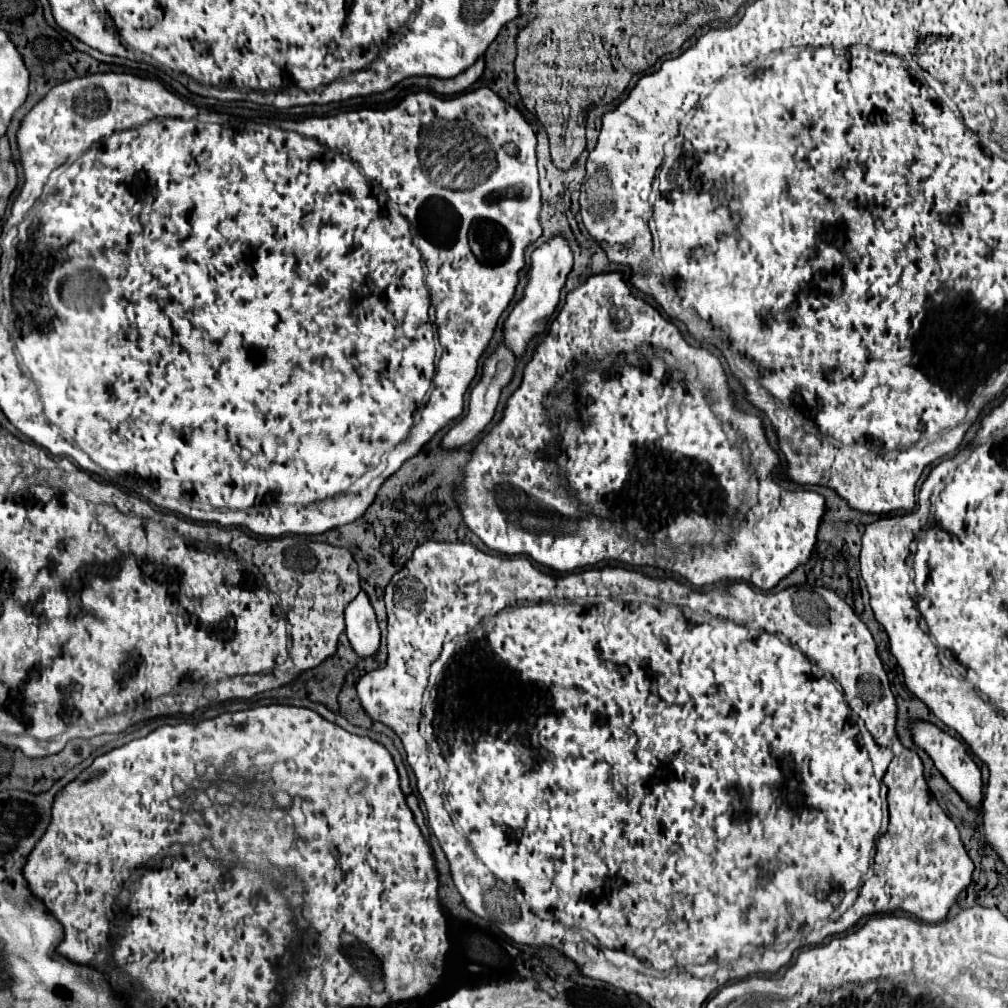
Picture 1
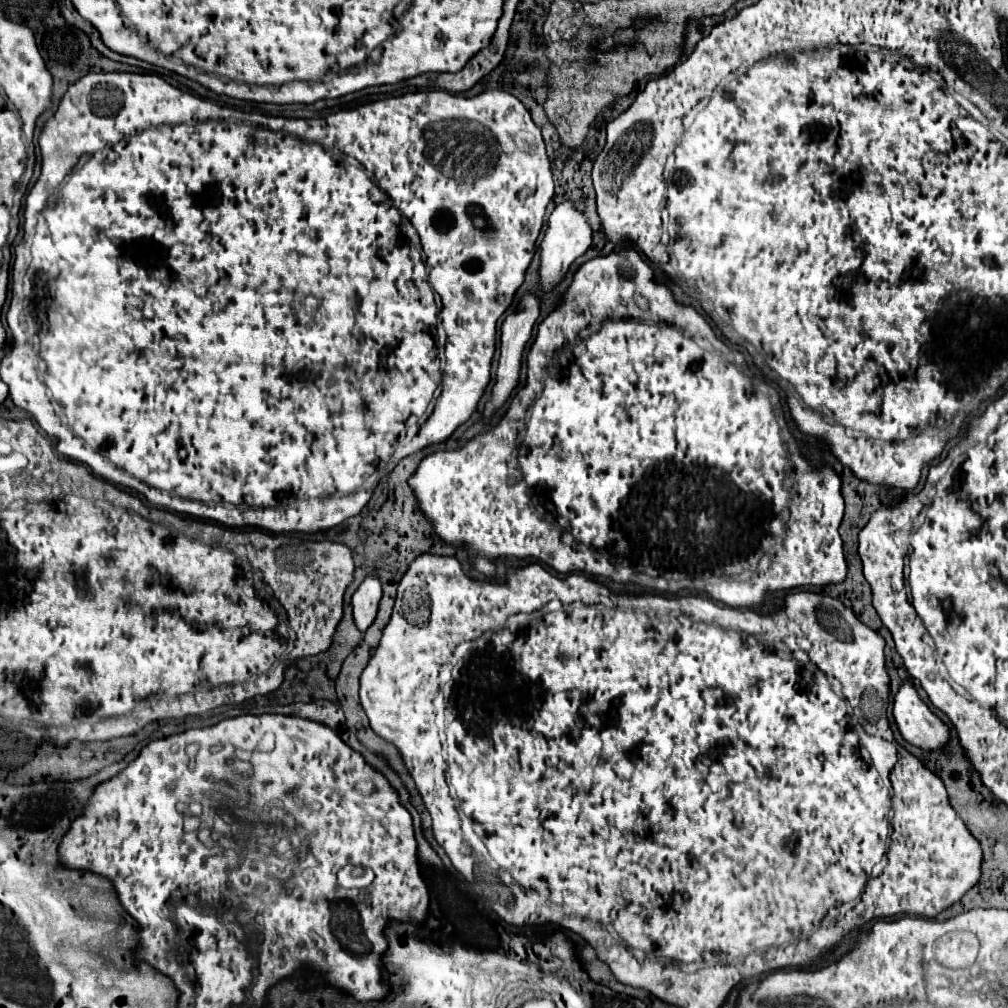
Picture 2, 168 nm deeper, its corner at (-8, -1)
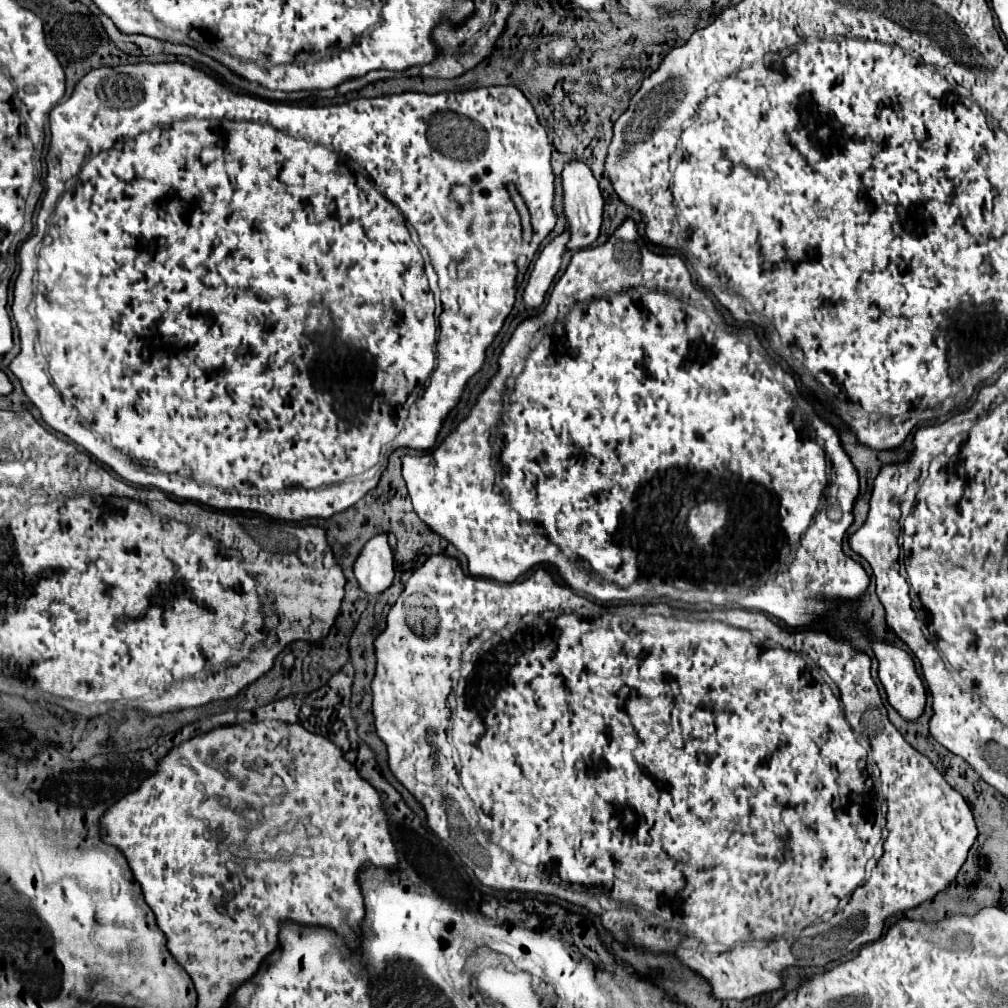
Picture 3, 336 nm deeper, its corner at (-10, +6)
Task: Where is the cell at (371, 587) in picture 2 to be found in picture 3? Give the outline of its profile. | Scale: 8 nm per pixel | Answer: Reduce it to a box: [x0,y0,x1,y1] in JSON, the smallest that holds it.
[354,533,394,595]

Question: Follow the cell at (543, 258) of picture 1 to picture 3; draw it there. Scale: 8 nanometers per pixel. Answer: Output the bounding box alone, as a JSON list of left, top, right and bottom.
[562,161,602,249]

